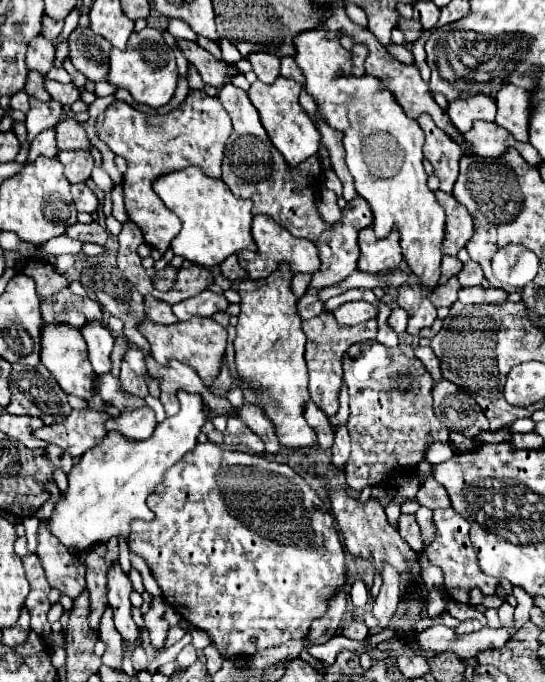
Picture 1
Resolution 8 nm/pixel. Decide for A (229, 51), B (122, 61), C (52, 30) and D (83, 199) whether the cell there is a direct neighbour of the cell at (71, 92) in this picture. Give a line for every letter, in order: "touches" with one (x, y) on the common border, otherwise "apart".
A: apart
B: apart
C: apart
D: apart

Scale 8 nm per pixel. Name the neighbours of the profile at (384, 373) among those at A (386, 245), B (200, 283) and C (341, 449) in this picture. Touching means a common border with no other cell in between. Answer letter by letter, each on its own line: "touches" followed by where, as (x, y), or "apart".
A: apart
B: apart
C: touches (350, 448)

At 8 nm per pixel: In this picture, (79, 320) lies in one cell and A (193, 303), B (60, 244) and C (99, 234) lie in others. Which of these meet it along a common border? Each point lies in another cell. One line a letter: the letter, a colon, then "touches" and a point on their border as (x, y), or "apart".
A: apart
B: apart
C: apart

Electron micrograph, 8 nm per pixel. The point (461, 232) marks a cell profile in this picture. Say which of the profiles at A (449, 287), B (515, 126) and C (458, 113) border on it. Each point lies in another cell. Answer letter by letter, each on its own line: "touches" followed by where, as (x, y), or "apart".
A: apart
B: apart
C: apart

